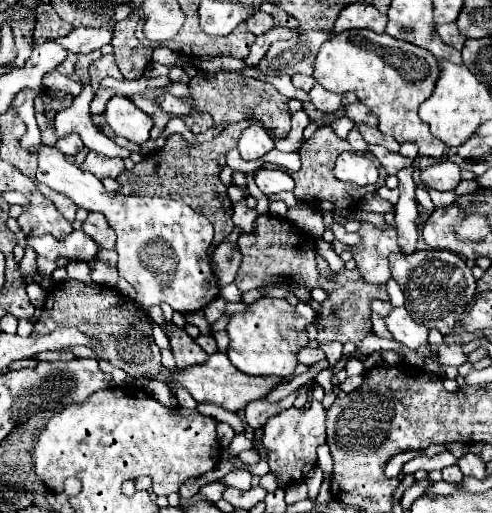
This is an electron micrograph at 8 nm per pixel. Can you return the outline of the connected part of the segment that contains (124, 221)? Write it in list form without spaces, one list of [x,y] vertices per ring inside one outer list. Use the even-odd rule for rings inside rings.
[[[45,145],[39,147],[39,169],[35,179],[49,185],[53,191],[69,195],[77,207],[105,215],[107,223],[117,233],[119,275],[135,287],[135,301],[139,305],[153,307],[169,303],[179,313],[193,313],[219,297],[219,281],[207,253],[213,241],[213,225],[187,203],[161,197],[125,197],[109,193],[95,175],[81,171],[69,163],[61,151]]]

